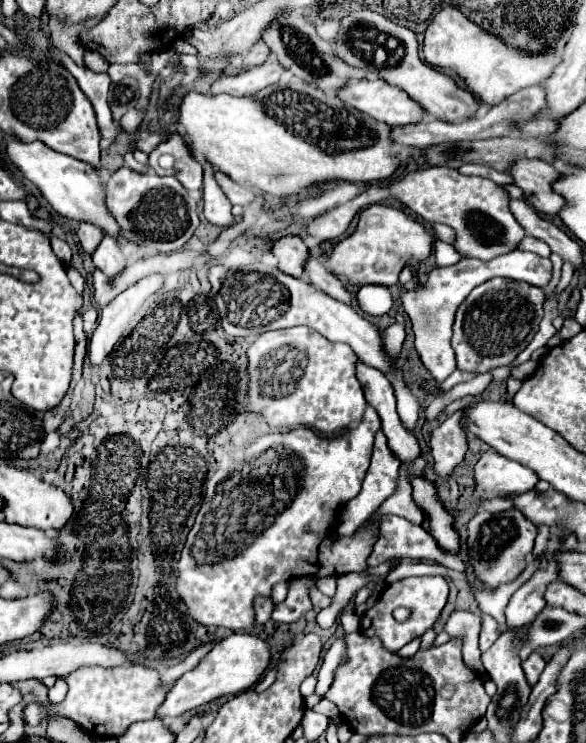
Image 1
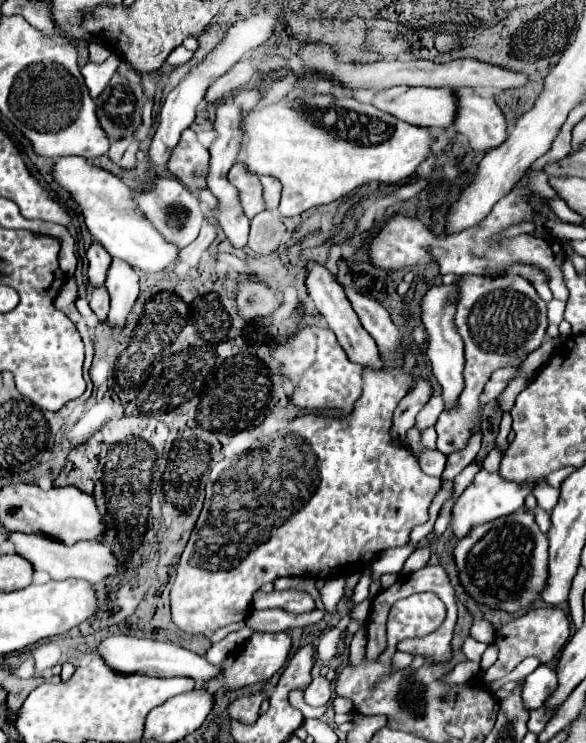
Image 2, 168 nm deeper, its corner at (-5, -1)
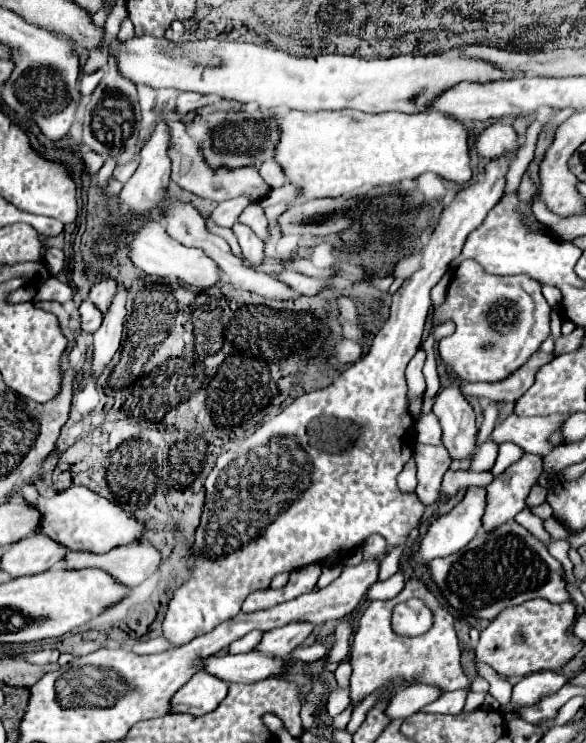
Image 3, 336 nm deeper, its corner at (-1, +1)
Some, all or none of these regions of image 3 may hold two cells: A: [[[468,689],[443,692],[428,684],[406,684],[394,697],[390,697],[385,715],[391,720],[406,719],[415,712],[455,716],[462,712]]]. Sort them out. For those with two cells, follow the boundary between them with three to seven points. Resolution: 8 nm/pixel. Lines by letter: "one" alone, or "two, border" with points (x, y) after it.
A: two, border (443, 693), (430, 702), (418, 710)

